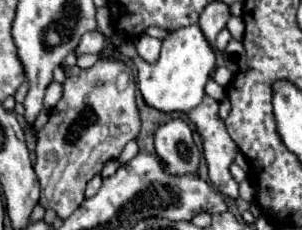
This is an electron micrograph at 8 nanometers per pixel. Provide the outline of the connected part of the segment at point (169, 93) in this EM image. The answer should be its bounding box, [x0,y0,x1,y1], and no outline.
[117,24,215,112]

